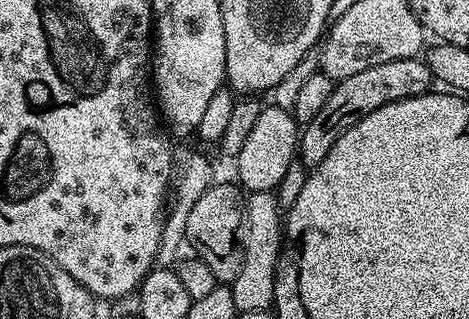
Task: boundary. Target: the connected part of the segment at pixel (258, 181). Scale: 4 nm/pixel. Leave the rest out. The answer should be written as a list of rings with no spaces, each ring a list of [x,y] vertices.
[[[275,106],[261,107],[258,122],[254,122],[246,142],[242,145],[242,150],[234,157],[237,176],[235,179],[239,187],[245,193],[275,193],[292,160],[297,159],[301,131],[301,125],[296,123],[296,118],[289,109]]]

